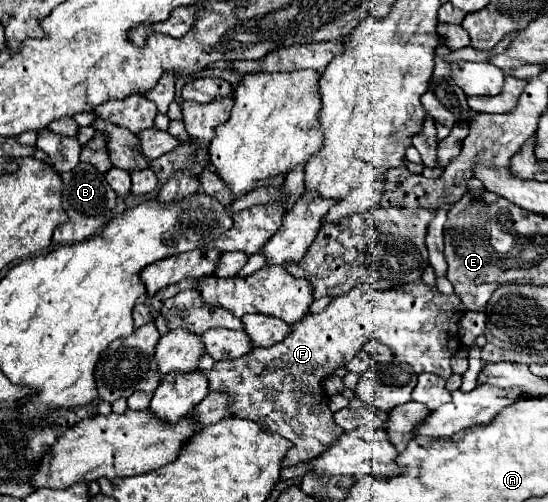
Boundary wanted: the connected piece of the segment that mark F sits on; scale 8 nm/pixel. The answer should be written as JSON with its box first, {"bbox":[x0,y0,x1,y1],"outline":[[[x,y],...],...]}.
{"bbox":[201,280,465,468],"outline":[[[421,280],[391,290],[375,290],[373,286],[363,284],[339,298],[333,298],[333,302],[323,312],[307,314],[303,320],[291,324],[289,336],[285,336],[285,340],[277,342],[275,346],[253,348],[241,358],[215,362],[211,370],[201,370],[201,374],[207,376],[211,392],[229,392],[231,416],[253,420],[265,426],[267,432],[281,434],[293,444],[283,460],[283,468],[291,468],[299,462],[307,462],[319,456],[329,444],[333,444],[343,434],[343,428],[337,428],[337,422],[333,420],[333,414],[329,410],[329,396],[323,390],[323,382],[325,378],[329,378],[329,374],[353,360],[353,356],[363,348],[363,344],[367,344],[369,340],[379,340],[391,348],[393,356],[399,362],[411,364],[417,374],[431,372],[449,378],[453,374],[449,360],[459,350],[457,328],[463,312],[465,306],[455,294],[445,296],[437,288],[425,288]]]}

